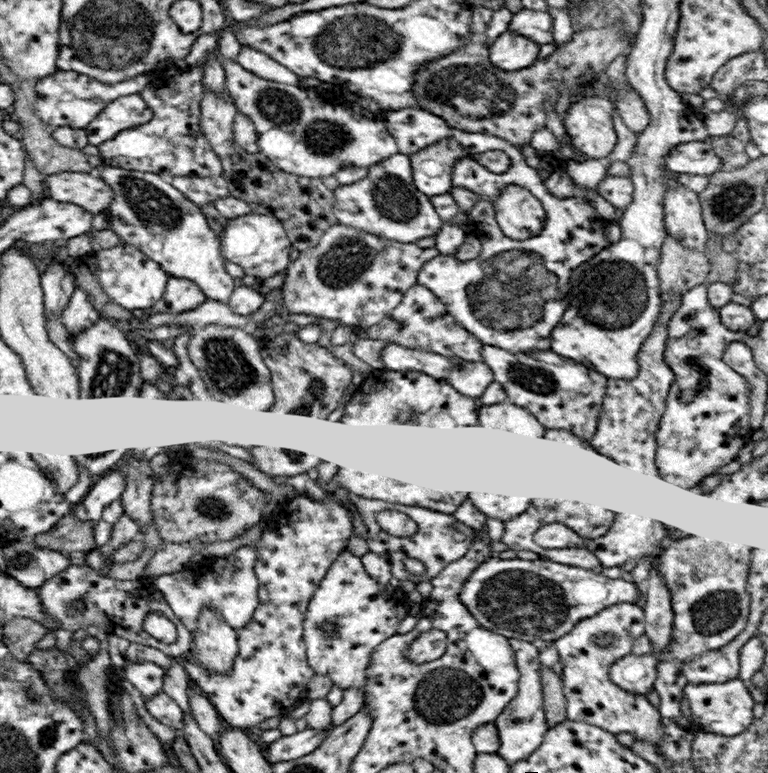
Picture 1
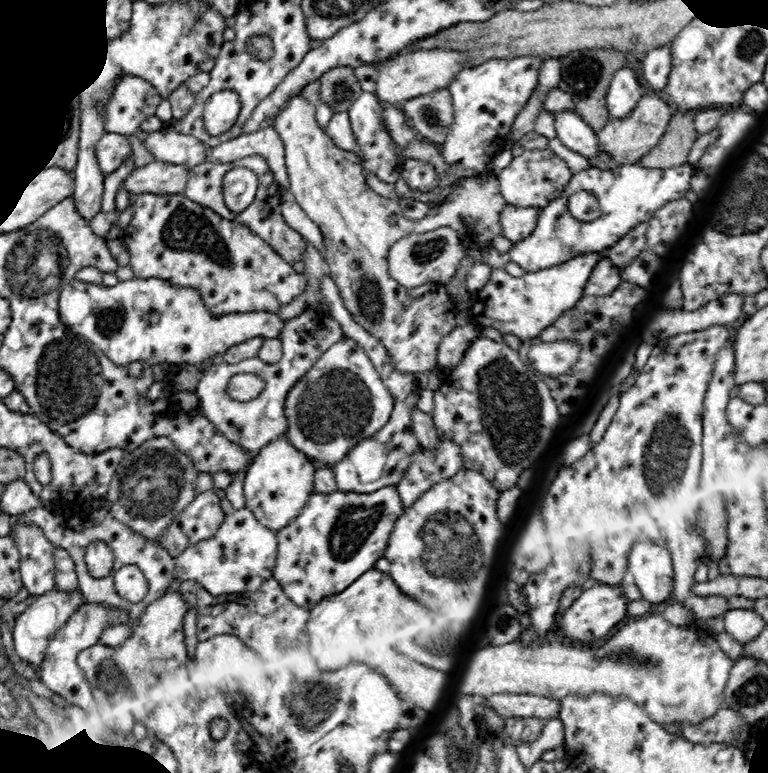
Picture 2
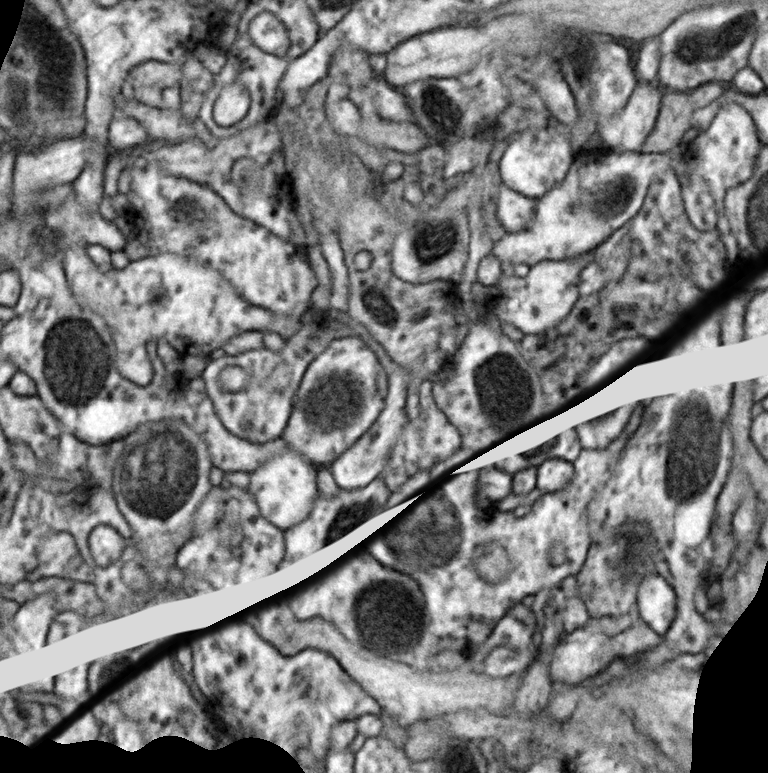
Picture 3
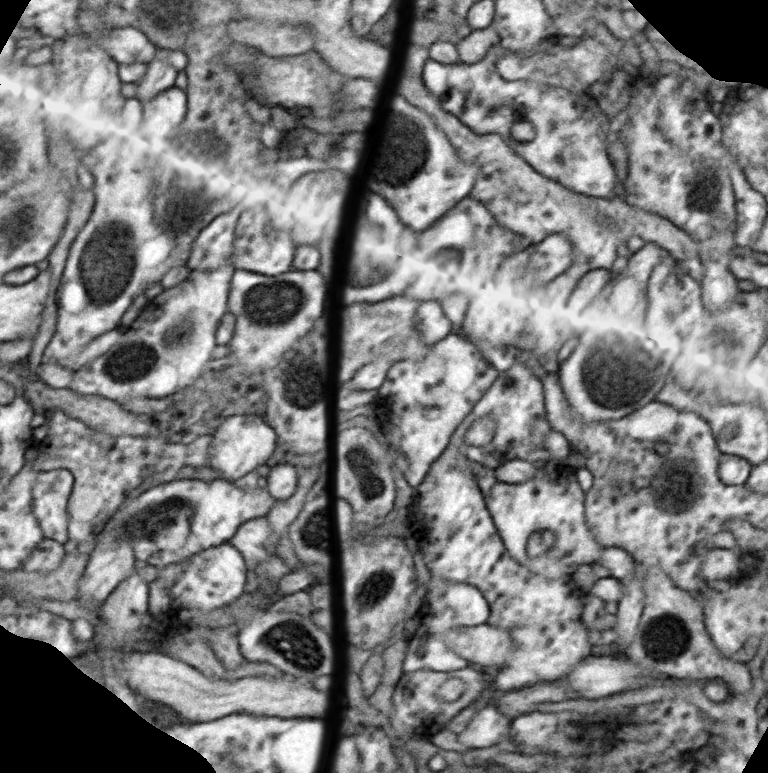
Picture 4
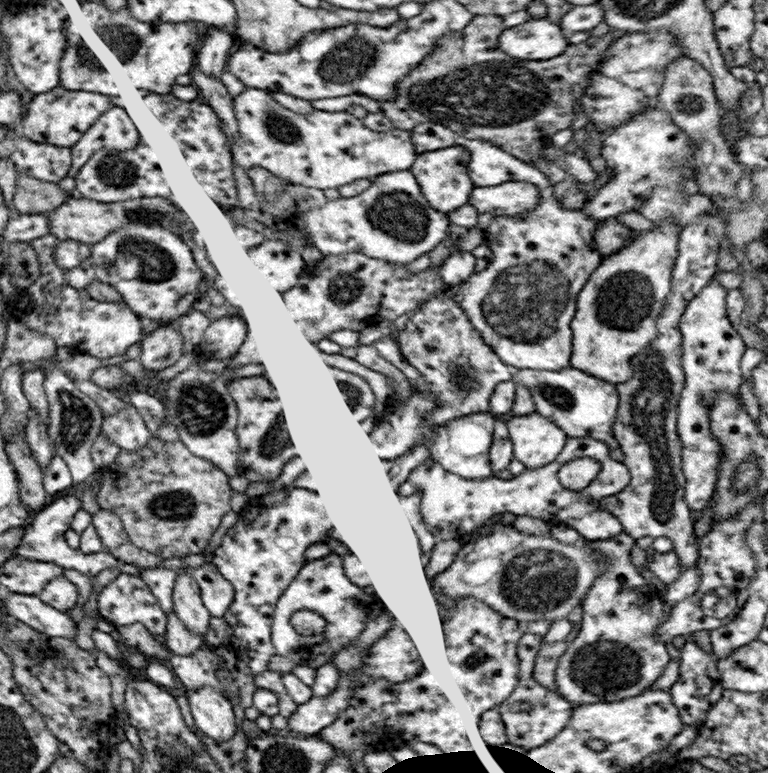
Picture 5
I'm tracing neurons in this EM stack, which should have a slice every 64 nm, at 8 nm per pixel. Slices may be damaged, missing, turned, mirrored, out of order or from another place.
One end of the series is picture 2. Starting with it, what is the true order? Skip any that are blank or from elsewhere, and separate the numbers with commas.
2, 3, 1, 4, 5

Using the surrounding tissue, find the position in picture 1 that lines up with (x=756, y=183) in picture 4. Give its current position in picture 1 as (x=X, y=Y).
(x=745, y=658)

